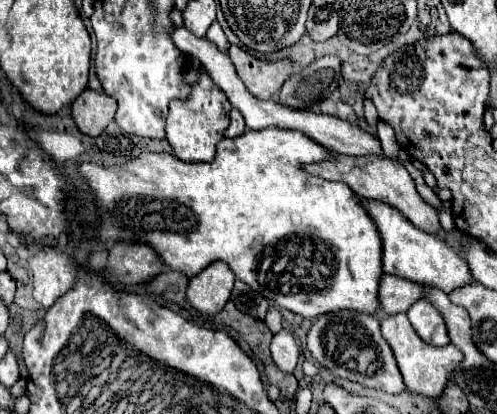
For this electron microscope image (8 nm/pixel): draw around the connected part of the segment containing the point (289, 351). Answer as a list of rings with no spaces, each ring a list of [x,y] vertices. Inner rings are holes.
[[[281,330],[277,336],[273,336],[271,342],[271,356],[279,370],[293,372],[295,364],[299,360],[299,346],[289,330]]]

